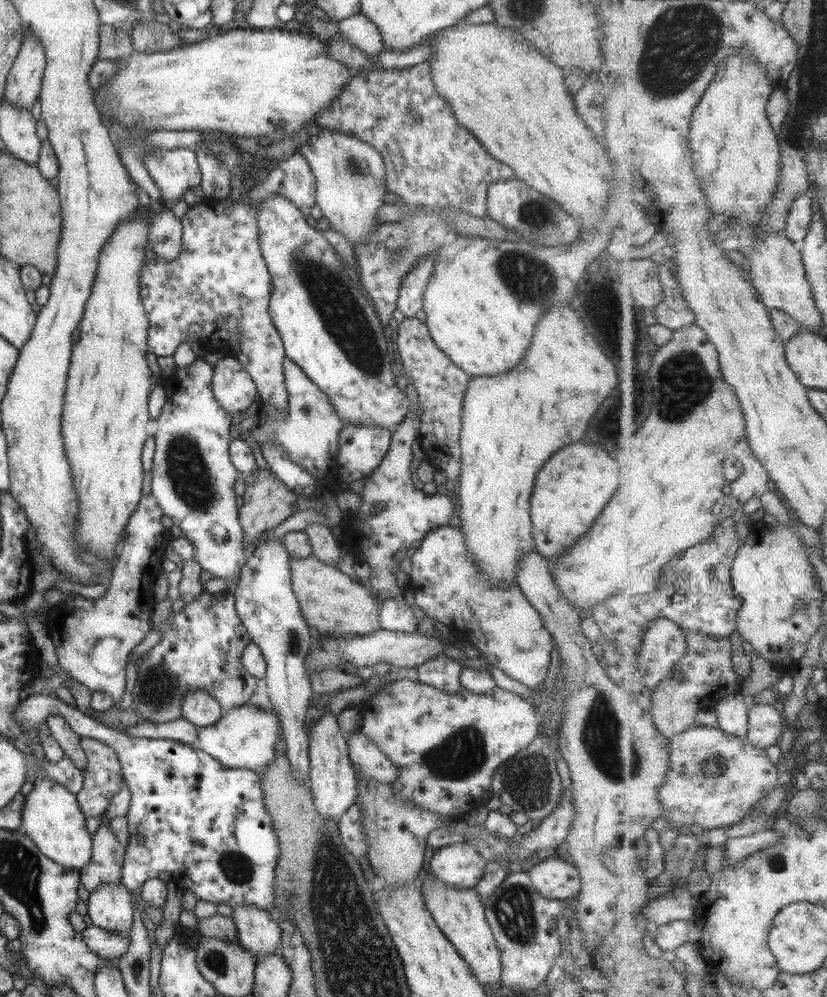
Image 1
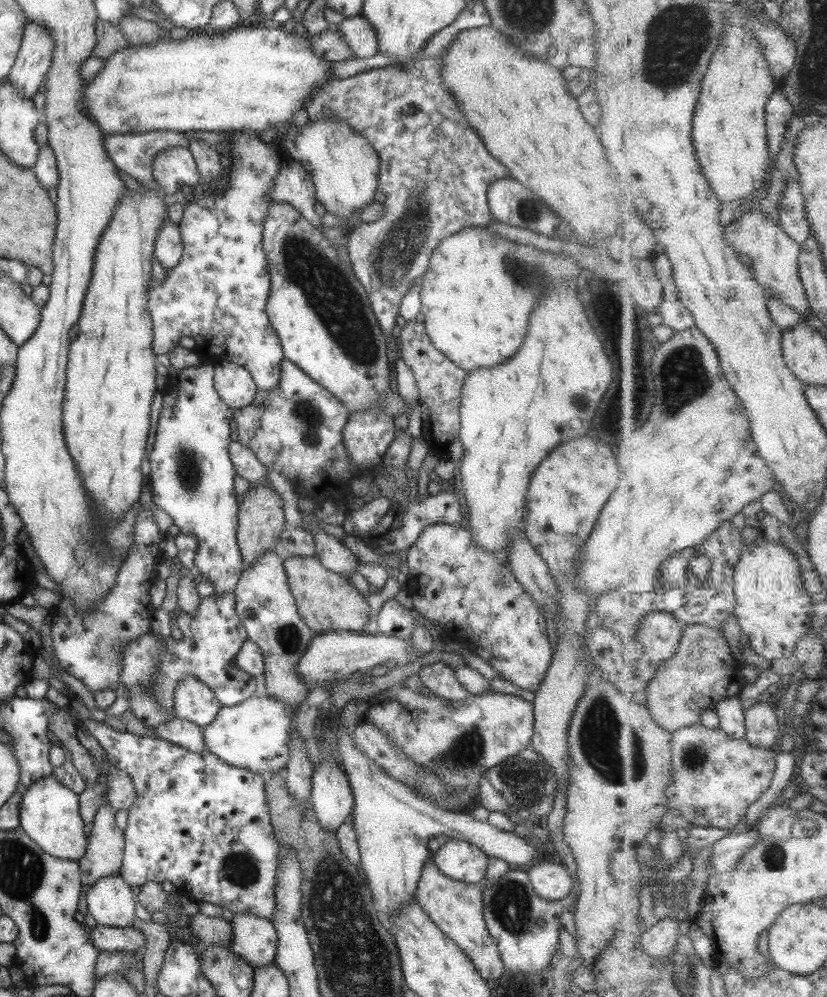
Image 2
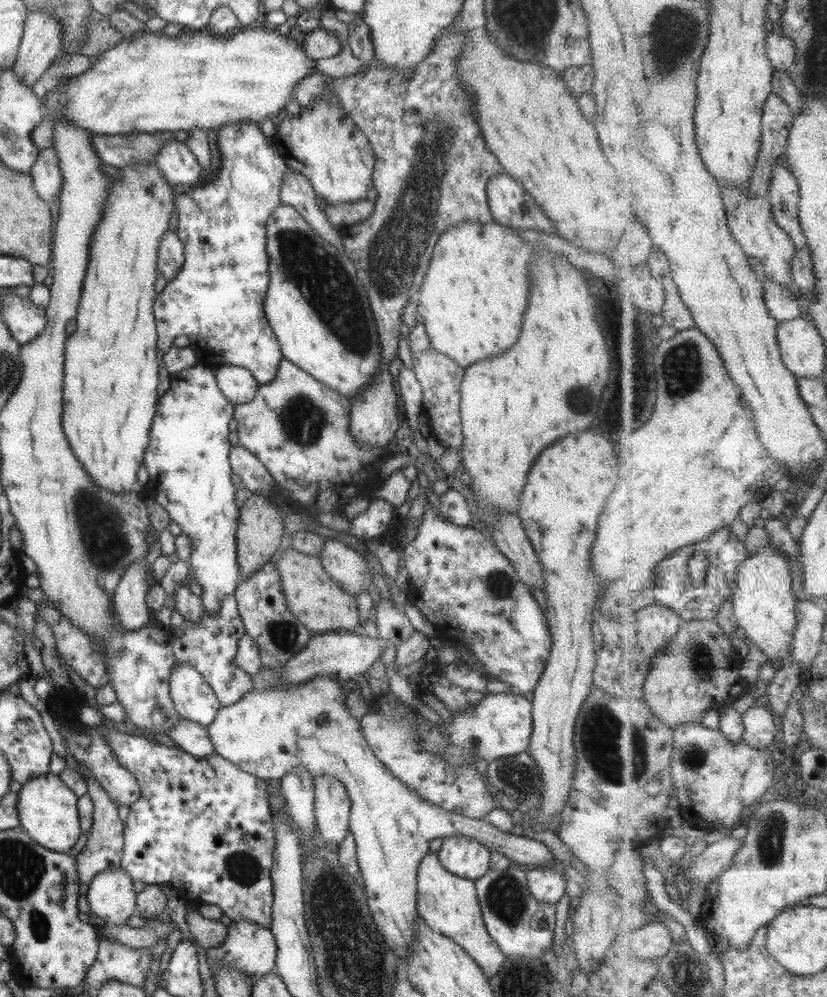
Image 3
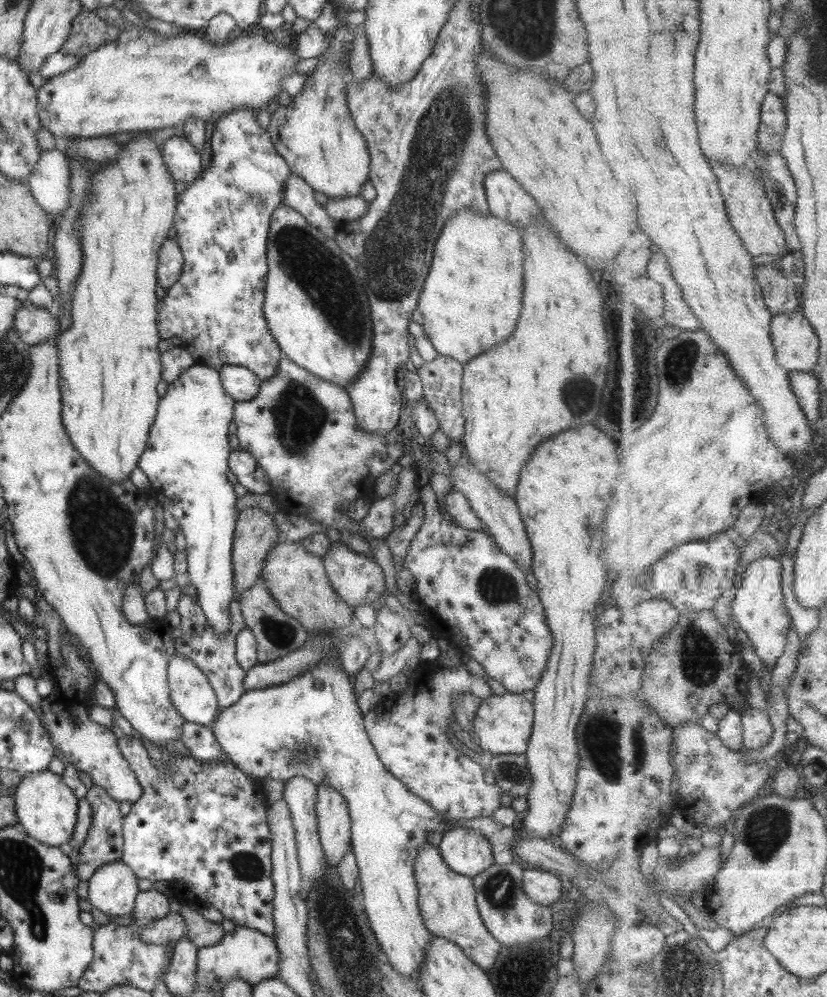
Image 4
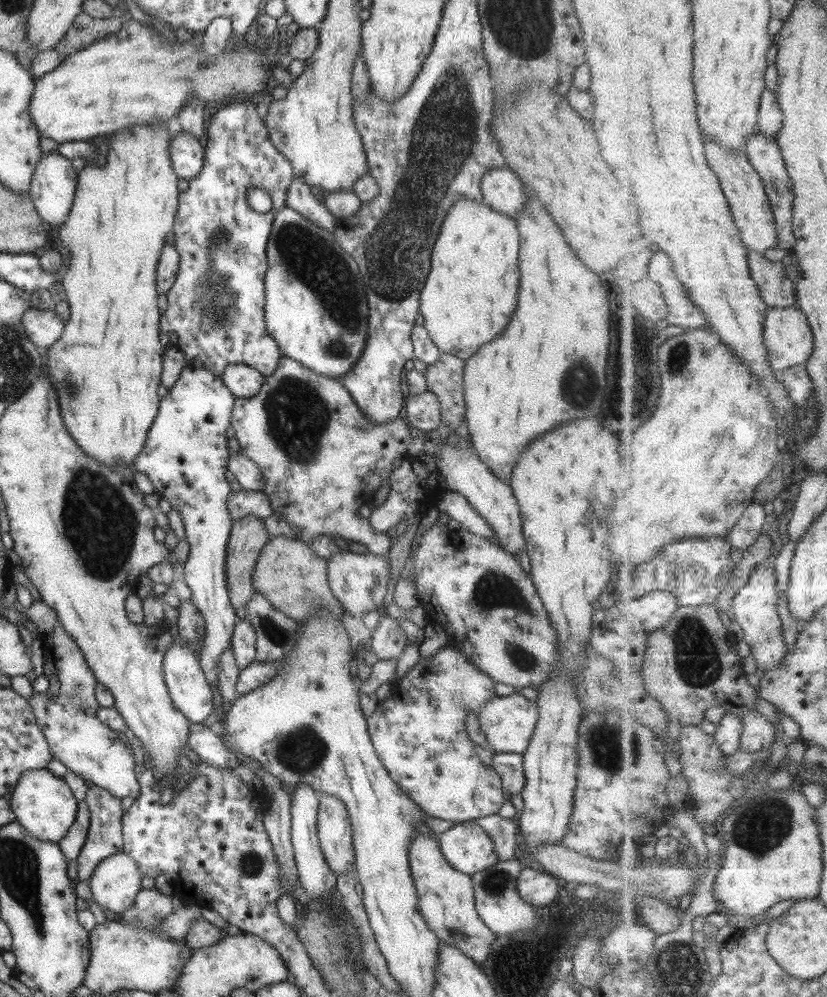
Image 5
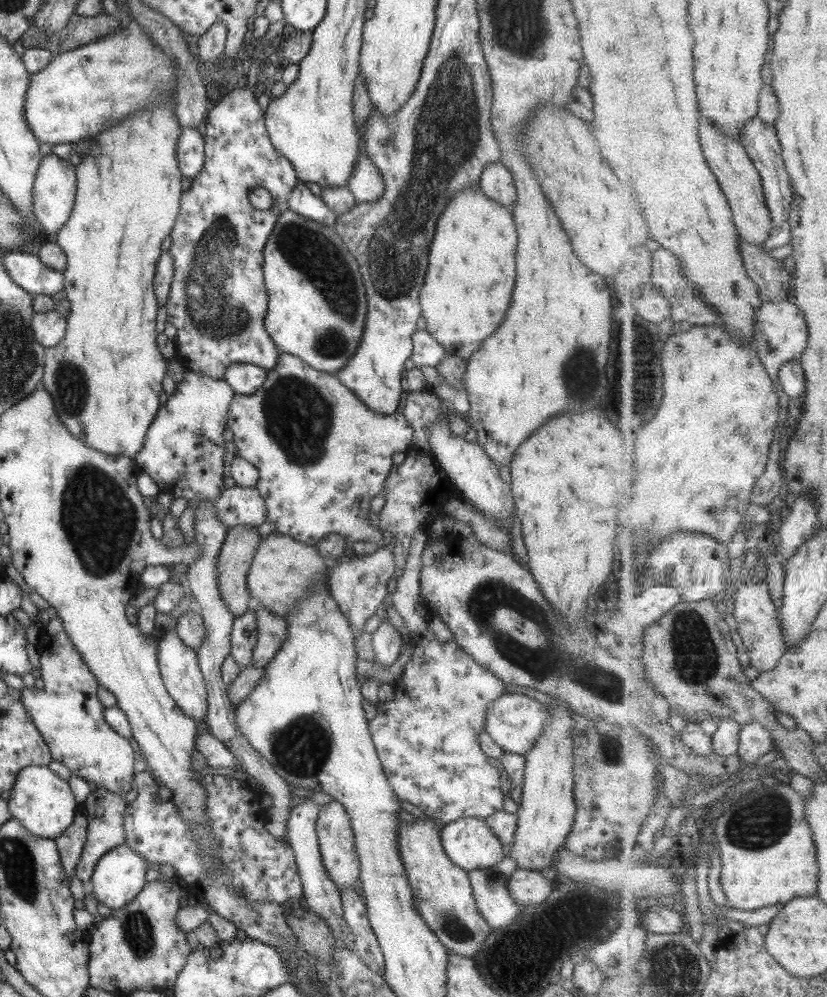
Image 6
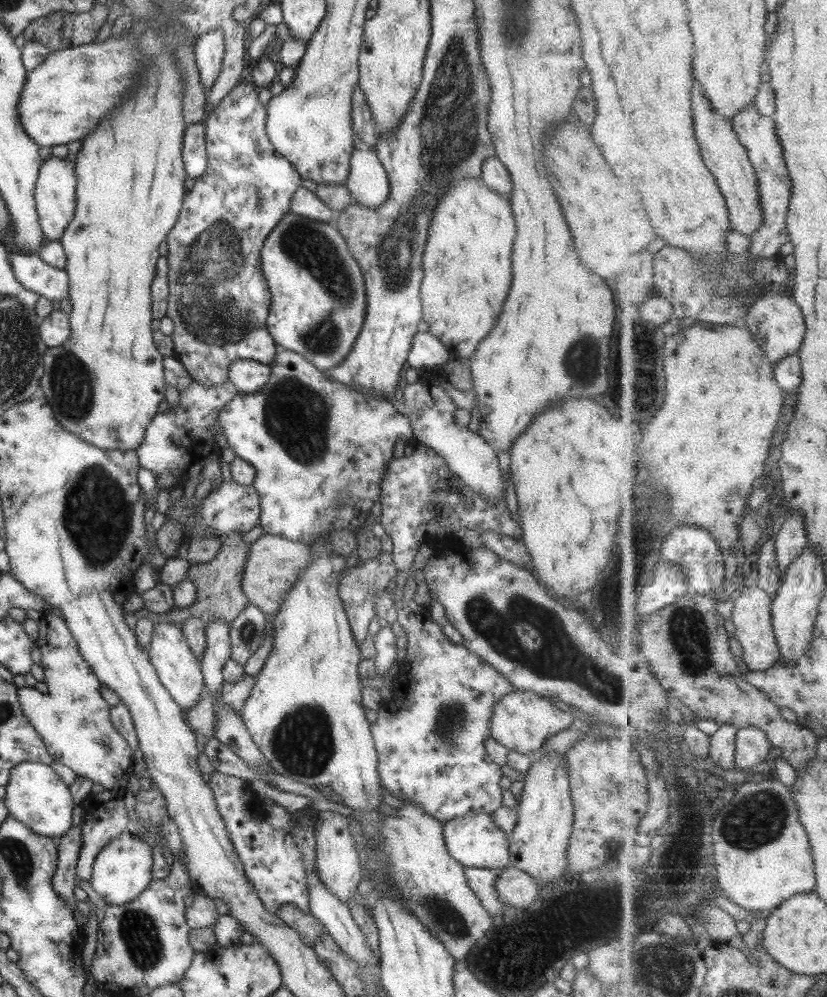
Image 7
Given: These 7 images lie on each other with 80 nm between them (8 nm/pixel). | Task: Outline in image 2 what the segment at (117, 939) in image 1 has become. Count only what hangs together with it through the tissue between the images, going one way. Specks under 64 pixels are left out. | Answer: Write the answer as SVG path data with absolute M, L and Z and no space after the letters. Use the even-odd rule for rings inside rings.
M96 925L91 929L90 939L99 953L131 953L143 950L144 934L131 927L112 927Z

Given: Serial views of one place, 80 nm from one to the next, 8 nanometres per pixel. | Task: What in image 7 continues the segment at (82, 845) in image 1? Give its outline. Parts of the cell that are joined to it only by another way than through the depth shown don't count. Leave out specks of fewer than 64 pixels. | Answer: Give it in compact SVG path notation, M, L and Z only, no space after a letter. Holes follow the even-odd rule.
M20 762L9 769L5 794L1 797L8 817L29 827L35 834L51 838L61 837L72 826L74 804L68 786L55 774L55 771L40 762Z

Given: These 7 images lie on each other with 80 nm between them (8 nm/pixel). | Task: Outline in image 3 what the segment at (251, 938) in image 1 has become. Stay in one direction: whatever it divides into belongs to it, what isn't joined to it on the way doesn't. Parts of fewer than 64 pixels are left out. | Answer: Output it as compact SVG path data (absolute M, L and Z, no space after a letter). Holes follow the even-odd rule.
M243 919L233 921L226 929L225 940L216 949L206 949L211 973L216 972L218 966L230 966L243 971L254 980L265 976L268 972L273 972L276 961L276 944L269 929L261 928Z

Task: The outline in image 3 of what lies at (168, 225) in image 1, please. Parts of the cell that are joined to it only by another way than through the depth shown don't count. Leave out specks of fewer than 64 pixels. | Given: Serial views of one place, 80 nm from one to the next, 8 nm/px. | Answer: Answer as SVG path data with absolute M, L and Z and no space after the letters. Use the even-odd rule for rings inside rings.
M166 230L161 237L157 253L157 272L171 282L183 264L183 247L176 233Z

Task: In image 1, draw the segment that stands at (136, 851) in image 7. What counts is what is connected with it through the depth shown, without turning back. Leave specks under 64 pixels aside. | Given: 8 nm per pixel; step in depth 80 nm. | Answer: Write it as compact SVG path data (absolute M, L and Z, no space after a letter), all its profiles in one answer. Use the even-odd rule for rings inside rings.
M121 883L101 884L89 892L86 914L93 926L116 933L127 932L133 922L133 913L130 891Z

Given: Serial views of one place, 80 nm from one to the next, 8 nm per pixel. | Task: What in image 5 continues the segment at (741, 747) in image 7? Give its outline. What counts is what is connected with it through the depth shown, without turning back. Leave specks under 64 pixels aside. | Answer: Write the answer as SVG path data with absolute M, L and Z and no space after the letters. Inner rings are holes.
M747 710L744 718L742 750L745 752L763 752L775 742L775 726L756 710Z

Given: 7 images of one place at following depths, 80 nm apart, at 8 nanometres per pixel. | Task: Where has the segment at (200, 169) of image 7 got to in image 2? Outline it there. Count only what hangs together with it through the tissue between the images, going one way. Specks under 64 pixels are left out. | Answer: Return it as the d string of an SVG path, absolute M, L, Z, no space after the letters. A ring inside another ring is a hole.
M167 147L152 159L152 177L158 189L172 195L181 186L195 188L201 178L188 147Z

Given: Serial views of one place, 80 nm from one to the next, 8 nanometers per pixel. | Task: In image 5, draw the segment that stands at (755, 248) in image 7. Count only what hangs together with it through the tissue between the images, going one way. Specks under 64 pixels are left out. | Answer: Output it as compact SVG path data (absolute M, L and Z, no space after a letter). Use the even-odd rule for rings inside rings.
M753 133L748 136L746 155L749 162L757 169L765 185L766 194L772 204L772 209L776 219L776 229L778 230L778 248L793 250L797 244L797 237L794 233L794 203L796 192L792 178L789 176L788 167L785 164L784 154L780 149L779 143L775 139L770 139L763 133Z

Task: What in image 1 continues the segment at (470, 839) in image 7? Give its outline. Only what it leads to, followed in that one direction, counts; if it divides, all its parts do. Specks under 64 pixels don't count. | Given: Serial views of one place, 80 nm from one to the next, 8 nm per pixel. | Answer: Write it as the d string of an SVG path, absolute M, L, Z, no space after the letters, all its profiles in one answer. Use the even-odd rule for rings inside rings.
M466 841L439 847L428 864L429 873L459 890L474 887L485 865L486 860Z

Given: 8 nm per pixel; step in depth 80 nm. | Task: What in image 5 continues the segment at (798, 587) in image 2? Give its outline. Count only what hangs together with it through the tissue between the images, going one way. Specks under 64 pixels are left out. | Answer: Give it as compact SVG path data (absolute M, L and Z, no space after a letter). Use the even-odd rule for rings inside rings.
M765 562L753 570L749 582L740 584L739 592L733 602L734 618L743 630L743 639L748 643L752 658L756 660L760 673L777 669L787 655L783 624L777 612L779 592L775 564Z

